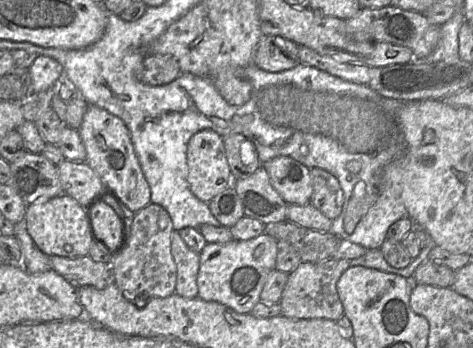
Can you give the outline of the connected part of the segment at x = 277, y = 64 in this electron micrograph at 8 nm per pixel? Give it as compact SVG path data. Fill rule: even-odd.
M263 35L254 49L253 64L267 72L282 72L301 64L299 45L281 36Z

